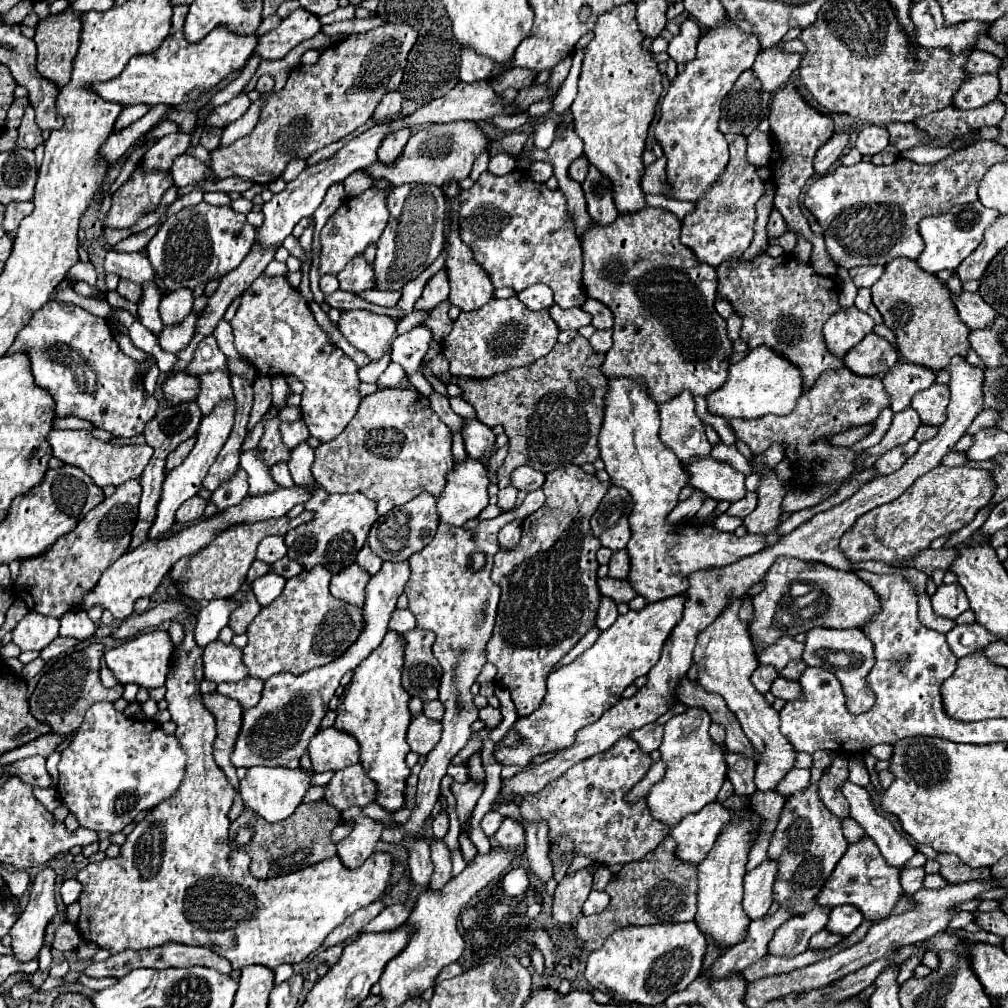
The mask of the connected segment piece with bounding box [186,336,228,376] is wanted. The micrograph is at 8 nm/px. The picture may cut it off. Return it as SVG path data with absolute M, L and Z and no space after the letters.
M208 336L204 342L200 342L200 348L196 348L194 362L188 366L188 374L202 374L202 372L212 372L214 368L226 368L226 356L220 352L214 336Z

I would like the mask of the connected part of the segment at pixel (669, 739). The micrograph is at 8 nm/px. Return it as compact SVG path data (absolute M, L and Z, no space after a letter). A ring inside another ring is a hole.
M688 708L684 714L670 718L664 724L664 740L660 746L662 760L666 762L664 778L652 786L646 796L646 806L658 822L666 824L672 830L688 814L700 812L706 804L716 800L724 784L724 748L714 744L708 736L710 718L700 708Z

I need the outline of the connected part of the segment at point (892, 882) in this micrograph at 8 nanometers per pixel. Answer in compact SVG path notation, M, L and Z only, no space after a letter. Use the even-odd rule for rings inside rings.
M862 838L858 844L848 846L846 854L840 858L834 872L830 874L828 882L816 894L816 902L822 906L852 904L864 914L864 920L878 922L892 914L892 910L898 904L902 894L904 894L904 890L900 884L900 870L896 870L884 862L878 846L872 842L872 838Z

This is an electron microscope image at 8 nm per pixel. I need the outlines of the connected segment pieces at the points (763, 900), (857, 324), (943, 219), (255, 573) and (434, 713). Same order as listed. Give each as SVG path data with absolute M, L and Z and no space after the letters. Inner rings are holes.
M764 860L758 868L746 872L744 876L744 912L750 920L764 918L772 906L774 880L778 872L776 860Z
M856 306L840 308L824 324L824 338L828 350L838 358L844 358L844 354L852 346L856 346L868 332L872 332L872 328L874 320L868 314L860 312Z
M972 202L972 204L962 204L962 206L954 206L950 212L940 214L940 216L932 216L932 218L924 218L918 224L920 236L926 244L924 252L918 258L918 266L924 272L936 274L940 270L956 270L960 266L960 262L970 256L976 246L982 242L982 234L984 230L998 218L996 210L988 210L986 206L980 206L980 202Z
M254 560L254 562L252 562L252 568L248 570L248 582L252 584L252 580L254 580L254 578L268 574L270 570L272 570L272 566L270 566L270 564L260 562L260 560Z
M428 700L428 702L424 702L424 714L432 720L442 720L444 706L440 706L440 700Z

